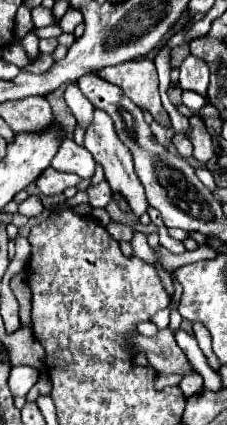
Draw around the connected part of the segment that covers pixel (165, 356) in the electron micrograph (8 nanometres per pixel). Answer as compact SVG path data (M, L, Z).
M162 329L158 337L144 337L138 333L134 337L134 347L138 353L146 351L150 365L158 373L168 373L168 375L174 373L180 377L194 373L192 363L188 361L186 353L176 345L176 339L170 333L170 329Z

